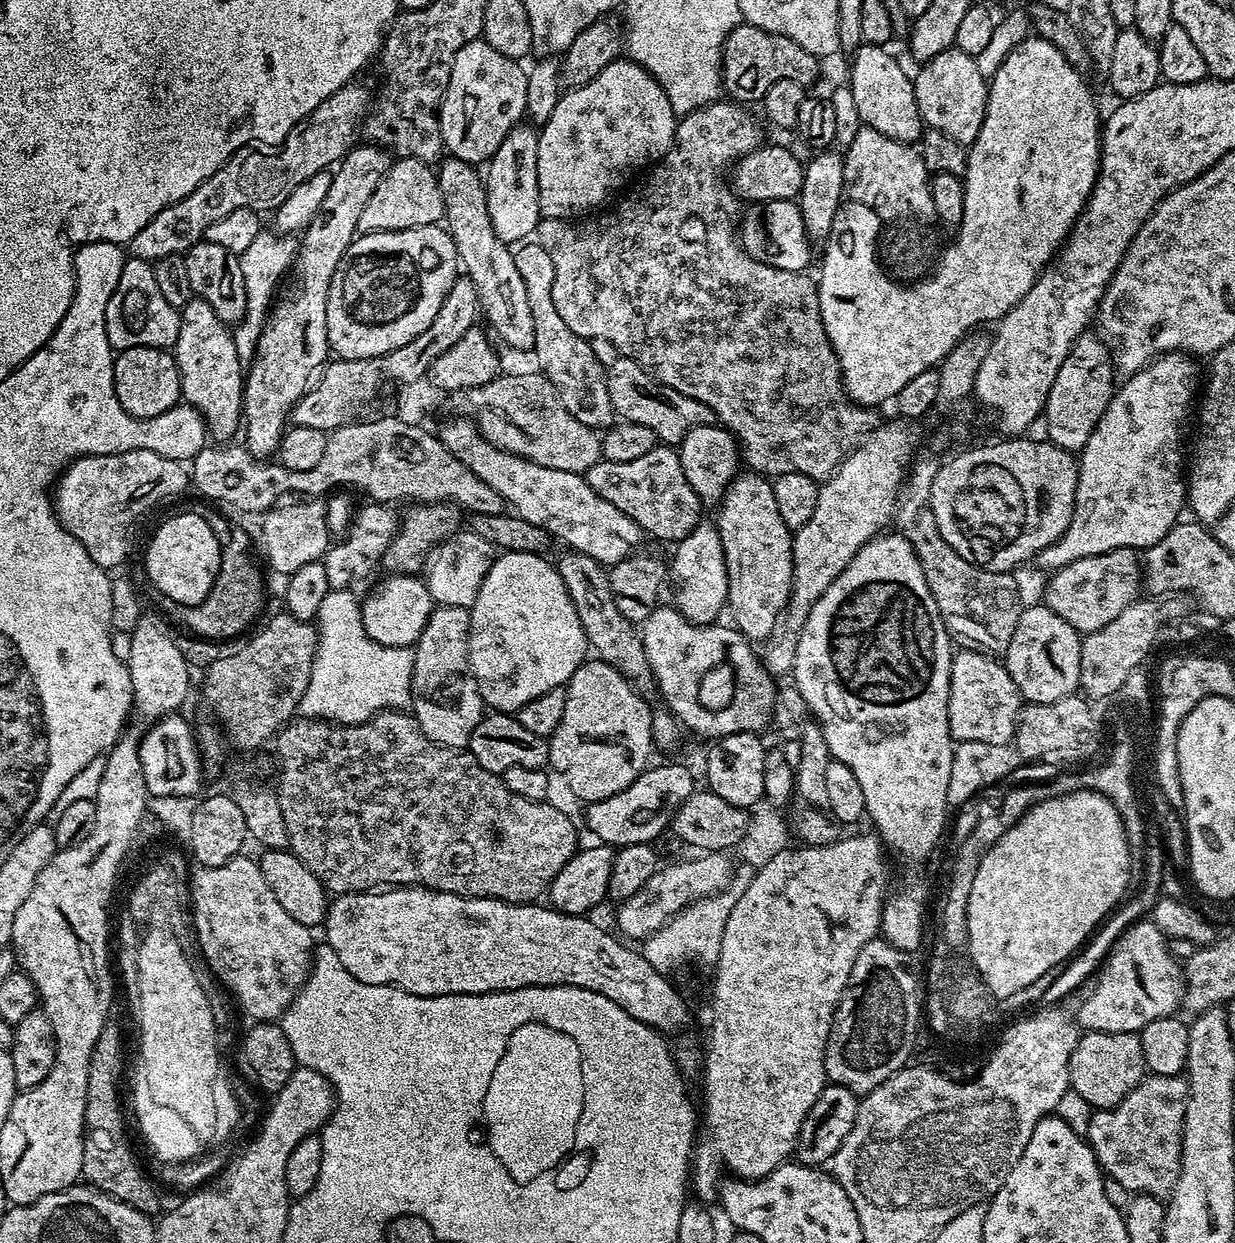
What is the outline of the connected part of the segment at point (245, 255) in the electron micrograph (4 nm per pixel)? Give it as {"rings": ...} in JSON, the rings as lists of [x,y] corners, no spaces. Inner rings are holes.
{"rings":[[[261,230],[258,238],[248,249],[242,250],[240,265],[242,266],[242,278],[246,285],[246,314],[239,324],[235,325],[232,337],[238,350],[238,358],[241,365],[251,365],[256,347],[260,341],[260,335],[264,329],[264,322],[268,318],[270,307],[277,295],[276,287],[284,276],[284,271],[291,269],[298,247],[297,241],[288,234],[277,234],[275,231]],[[276,235],[276,236],[275,236]],[[273,295],[273,296],[272,296]]]}

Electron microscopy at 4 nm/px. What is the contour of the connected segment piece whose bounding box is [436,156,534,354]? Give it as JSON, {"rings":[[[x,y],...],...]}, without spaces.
{"rings":[[[448,156],[439,161],[436,180],[440,184],[444,199],[443,223],[452,236],[463,271],[474,282],[474,290],[478,290],[483,319],[488,319],[493,328],[491,331],[494,334],[496,331],[506,347],[513,348],[516,352],[531,353],[534,346],[534,318],[530,315],[530,302],[526,299],[526,285],[522,283],[522,274],[518,274],[513,249],[503,244],[494,234],[494,222],[490,222],[490,209],[486,206],[483,175],[478,171],[477,165],[462,162],[456,156]]]}

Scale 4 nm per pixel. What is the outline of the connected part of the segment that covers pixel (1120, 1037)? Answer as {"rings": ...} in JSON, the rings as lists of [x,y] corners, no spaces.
{"rings":[[[1085,1031],[1074,1046],[1068,1063],[1068,1083],[1071,1091],[1082,1094],[1093,1110],[1113,1108],[1134,1086],[1144,1081],[1146,1069],[1142,1058],[1142,1042],[1135,1032]]]}

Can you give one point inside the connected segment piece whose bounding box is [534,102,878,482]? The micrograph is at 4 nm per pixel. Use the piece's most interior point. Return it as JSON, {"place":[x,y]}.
{"place":[663,276]}

